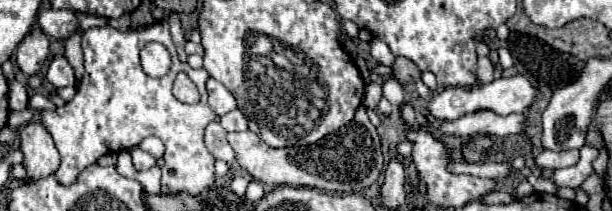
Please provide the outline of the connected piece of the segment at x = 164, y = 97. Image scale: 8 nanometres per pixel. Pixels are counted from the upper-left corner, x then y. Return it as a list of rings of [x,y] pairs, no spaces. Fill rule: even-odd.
[[[155,22],[151,26],[135,28],[121,32],[117,28],[89,28],[81,40],[83,56],[85,56],[85,74],[79,82],[77,94],[65,106],[55,110],[41,112],[41,124],[53,136],[55,148],[61,154],[61,166],[55,172],[59,184],[73,184],[79,174],[95,164],[99,156],[127,150],[129,146],[139,144],[143,138],[155,134],[165,142],[165,166],[163,166],[163,182],[161,192],[189,192],[199,194],[205,188],[213,186],[215,158],[207,152],[203,144],[205,126],[217,116],[207,104],[205,82],[209,74],[205,70],[193,70],[191,66],[179,62],[175,44],[169,34],[167,22]],[[147,42],[161,42],[171,54],[171,70],[163,78],[149,78],[139,64],[139,48]],[[179,72],[187,72],[187,76],[197,84],[201,100],[197,104],[181,104],[171,94],[171,86]]]

